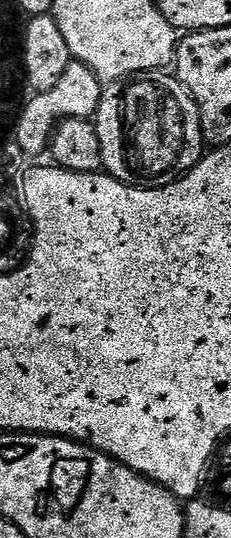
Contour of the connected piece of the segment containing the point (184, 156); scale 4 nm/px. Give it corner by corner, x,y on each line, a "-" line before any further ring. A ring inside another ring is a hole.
151,71
114,83
102,94
102,107
96,114
96,124
102,148
102,164
105,172
117,181
136,185
140,189
159,189
171,185
183,177
204,156
202,124
198,104
177,76
166,71

